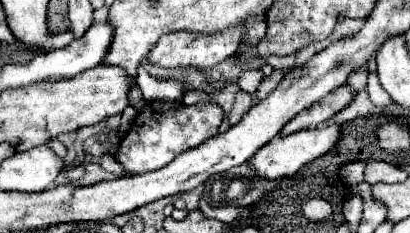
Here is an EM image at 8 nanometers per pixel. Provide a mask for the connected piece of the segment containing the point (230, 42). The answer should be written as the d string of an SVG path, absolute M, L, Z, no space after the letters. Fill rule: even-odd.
M264 16L250 18L250 22L242 22L242 26L236 26L234 30L224 30L222 34L186 34L186 32L166 34L166 38L160 38L154 50L150 52L150 60L156 66L164 68L198 68L198 70L212 68L224 62L226 58L234 56L238 52L238 46L242 46L242 42L258 42L262 34L266 34Z

